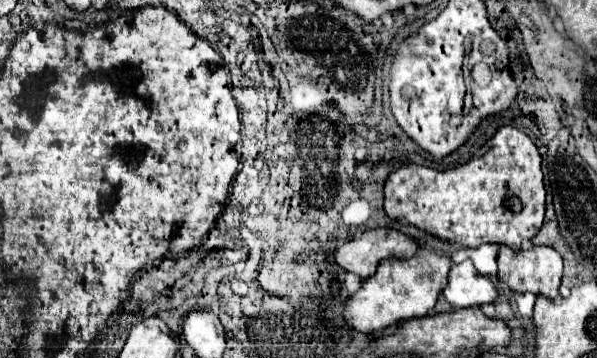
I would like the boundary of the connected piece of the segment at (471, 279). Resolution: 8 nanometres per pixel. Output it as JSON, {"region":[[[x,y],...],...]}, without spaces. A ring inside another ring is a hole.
{"region":[[[470,259],[464,263],[454,263],[448,275],[448,285],[444,287],[444,297],[452,307],[476,307],[494,303],[498,297],[496,285],[480,275]]]}

